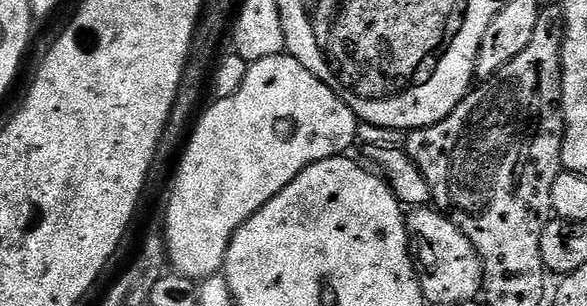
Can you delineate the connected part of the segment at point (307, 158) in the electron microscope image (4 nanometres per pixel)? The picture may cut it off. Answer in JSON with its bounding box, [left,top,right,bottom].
[162,52,358,279]

